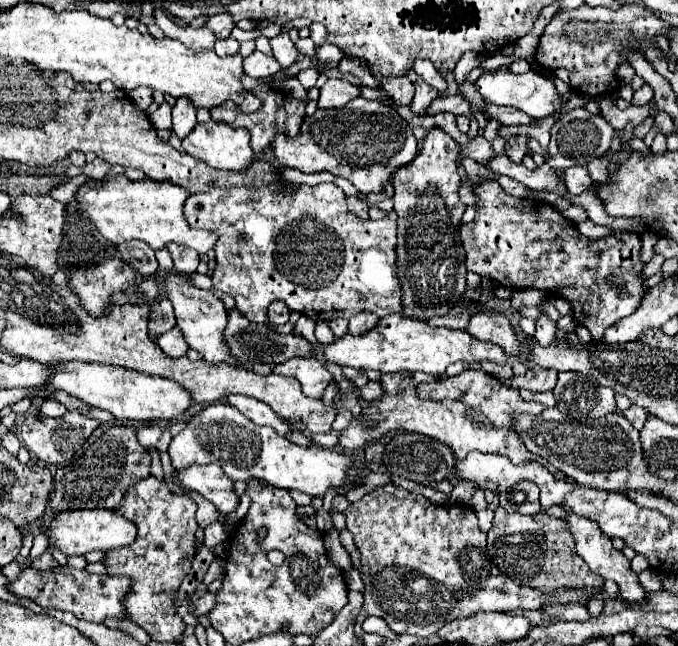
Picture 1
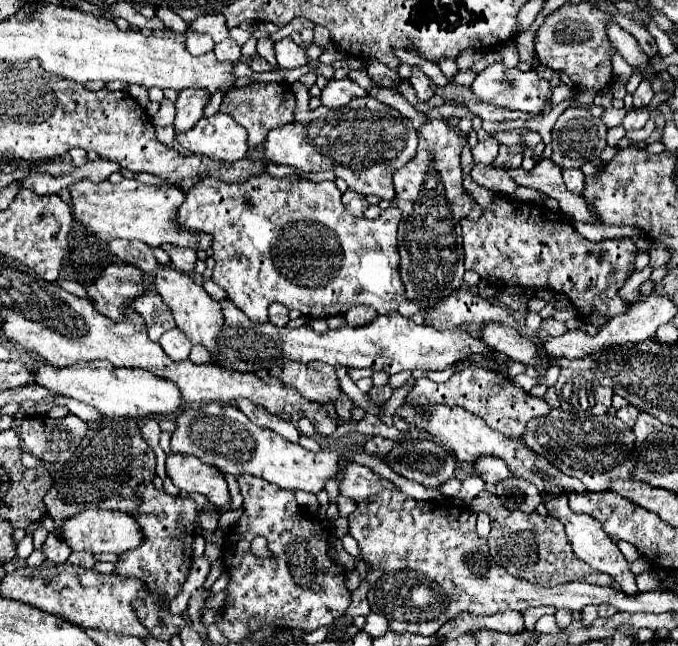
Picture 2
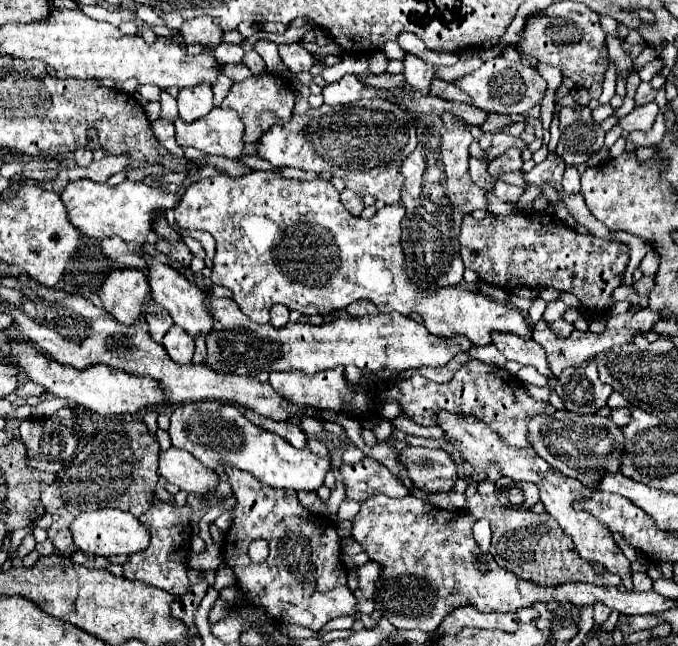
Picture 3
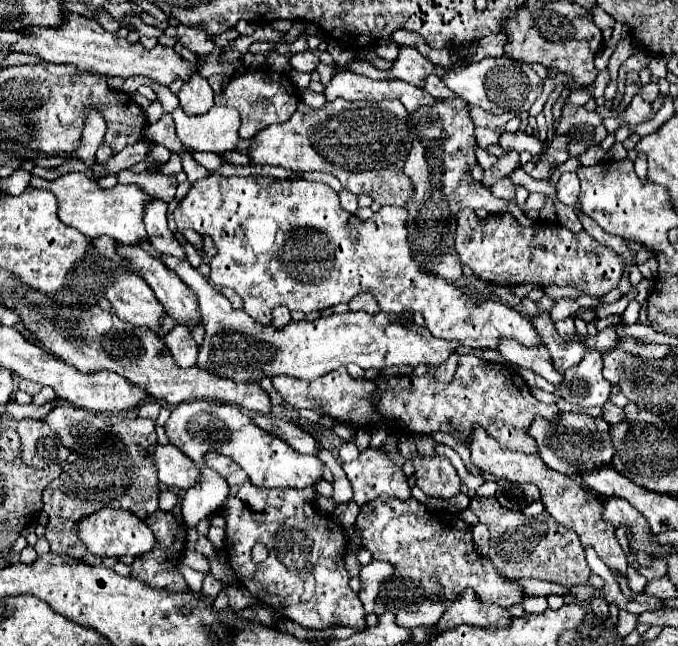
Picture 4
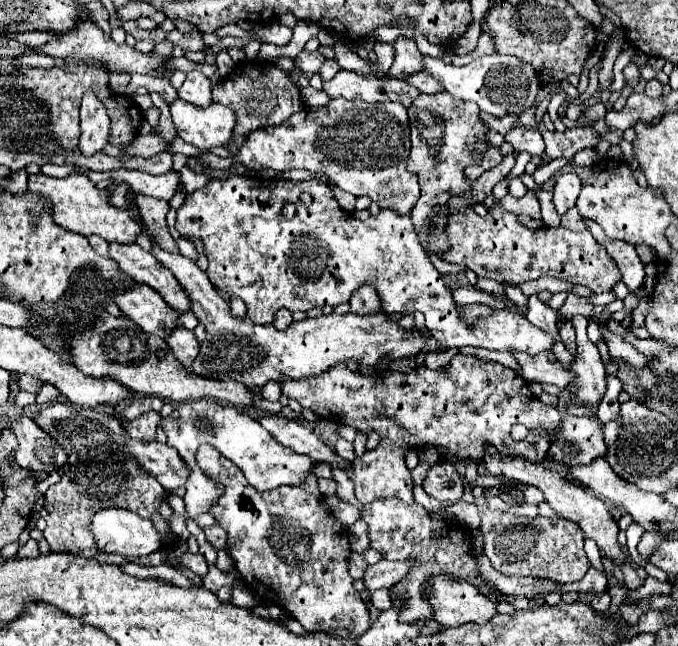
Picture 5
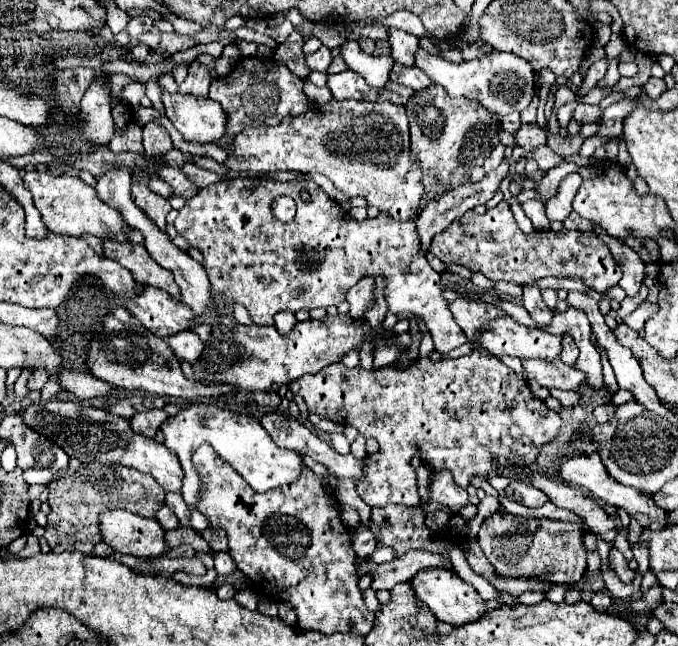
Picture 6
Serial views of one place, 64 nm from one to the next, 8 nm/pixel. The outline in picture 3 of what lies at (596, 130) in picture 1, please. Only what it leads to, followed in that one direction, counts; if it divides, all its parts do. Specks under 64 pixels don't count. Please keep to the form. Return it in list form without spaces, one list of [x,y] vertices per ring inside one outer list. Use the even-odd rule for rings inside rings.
[[[572,108],[560,110],[560,142],[556,154],[568,164],[584,164],[604,144],[604,132],[592,120],[590,108],[574,112]]]

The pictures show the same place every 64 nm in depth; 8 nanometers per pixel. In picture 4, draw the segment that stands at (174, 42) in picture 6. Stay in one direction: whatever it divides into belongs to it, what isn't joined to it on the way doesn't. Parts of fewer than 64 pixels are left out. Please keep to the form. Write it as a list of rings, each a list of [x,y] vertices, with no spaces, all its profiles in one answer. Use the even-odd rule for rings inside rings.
[[[178,26],[178,42],[184,46],[184,48],[188,48],[188,50],[192,50],[192,52],[196,52],[196,54],[200,54],[200,56],[206,56],[206,54],[210,54],[212,50],[214,50],[214,44],[212,44],[212,36],[208,36],[204,30],[200,30],[200,28],[188,28],[188,26]]]

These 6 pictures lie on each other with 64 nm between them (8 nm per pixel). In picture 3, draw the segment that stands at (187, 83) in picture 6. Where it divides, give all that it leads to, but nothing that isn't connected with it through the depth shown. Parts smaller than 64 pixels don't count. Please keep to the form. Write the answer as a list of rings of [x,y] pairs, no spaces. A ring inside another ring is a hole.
[[[198,84],[192,88],[182,88],[178,94],[178,114],[182,120],[198,120],[212,110],[212,88],[208,84]]]

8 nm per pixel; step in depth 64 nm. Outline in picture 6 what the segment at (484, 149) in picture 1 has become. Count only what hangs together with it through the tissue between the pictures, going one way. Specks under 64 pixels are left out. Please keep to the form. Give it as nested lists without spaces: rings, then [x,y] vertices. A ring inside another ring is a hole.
[[[534,122],[534,124],[524,124],[516,132],[516,140],[518,140],[518,146],[522,146],[524,150],[532,150],[538,144],[546,142],[546,134],[548,134],[548,126],[538,126]]]

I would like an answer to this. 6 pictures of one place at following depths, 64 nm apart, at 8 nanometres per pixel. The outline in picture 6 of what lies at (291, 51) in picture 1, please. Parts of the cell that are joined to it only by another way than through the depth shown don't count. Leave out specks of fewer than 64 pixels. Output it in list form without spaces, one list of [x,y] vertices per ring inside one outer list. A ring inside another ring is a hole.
[[[320,46],[318,52],[306,56],[306,62],[312,70],[318,70],[318,72],[328,72],[330,64],[332,64],[332,52],[328,46]]]

